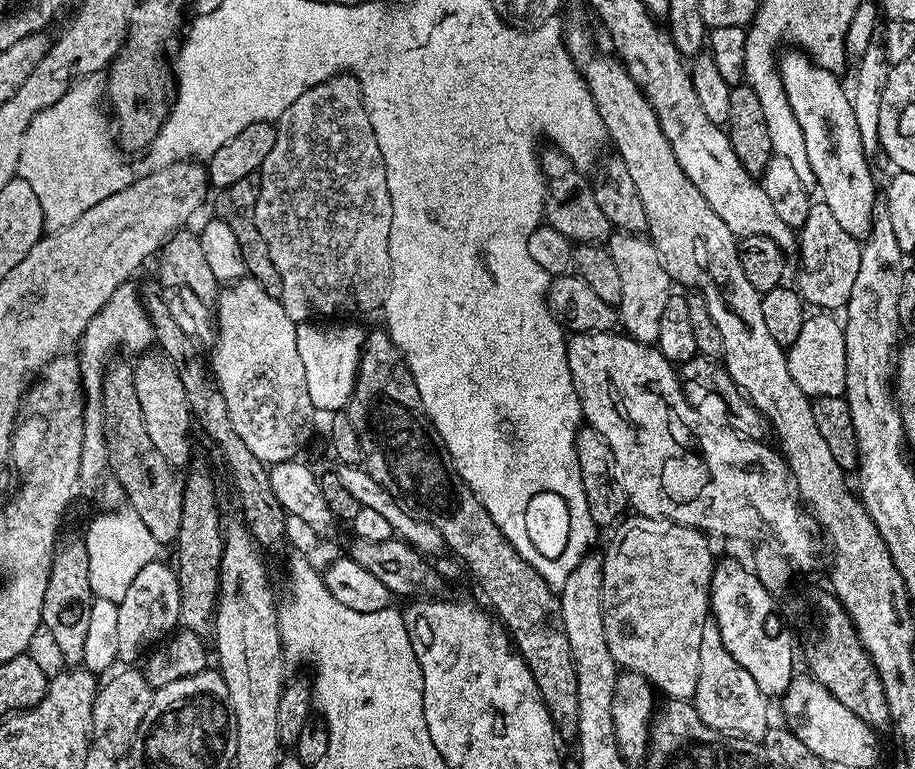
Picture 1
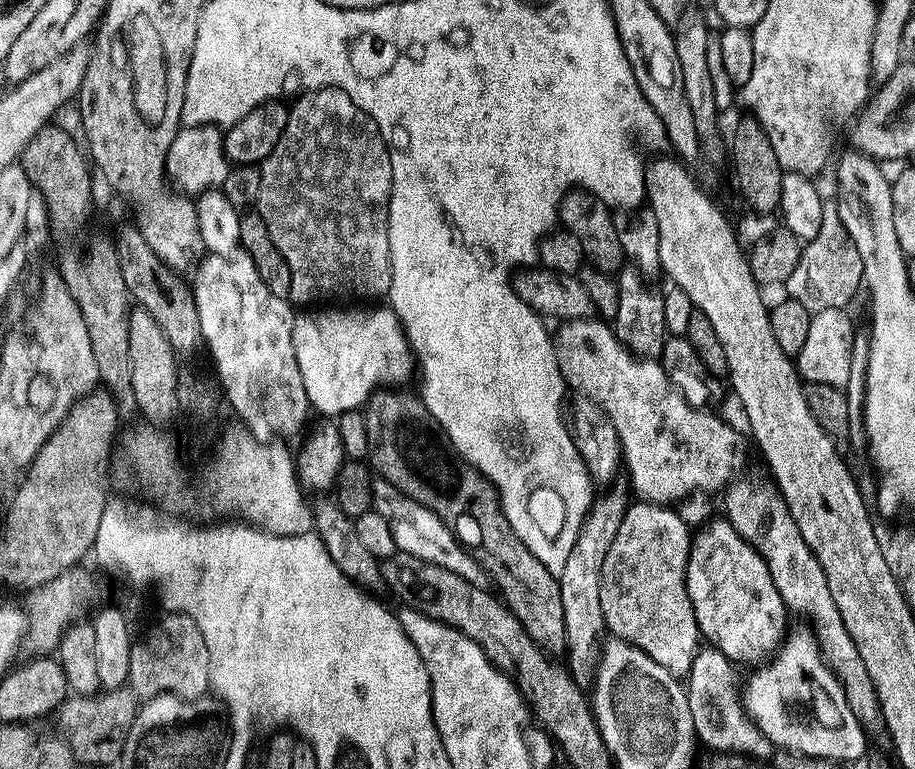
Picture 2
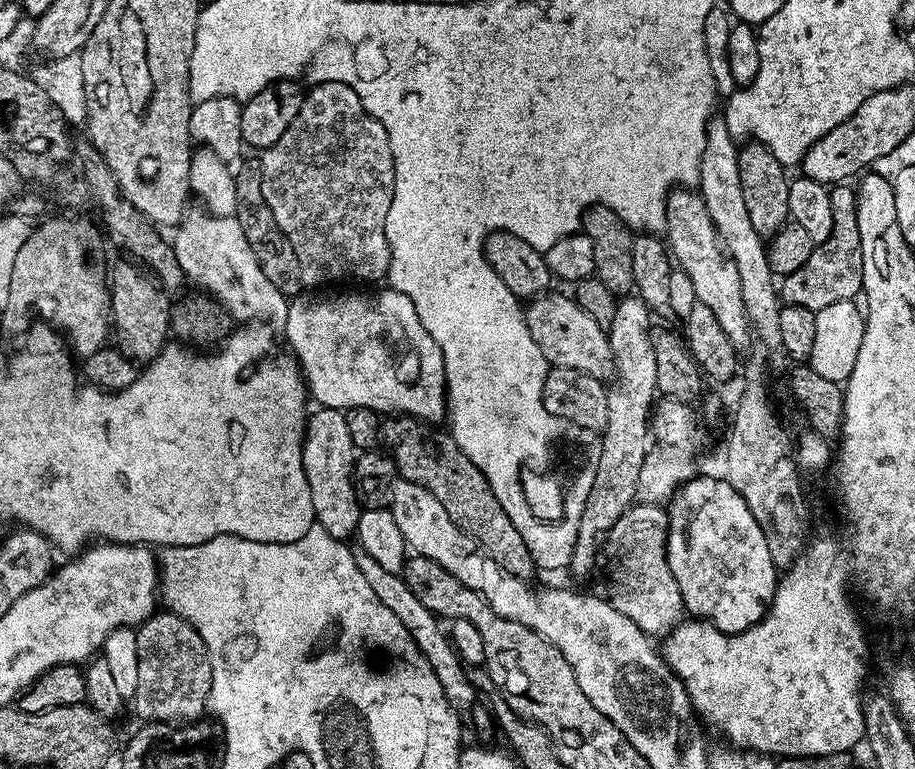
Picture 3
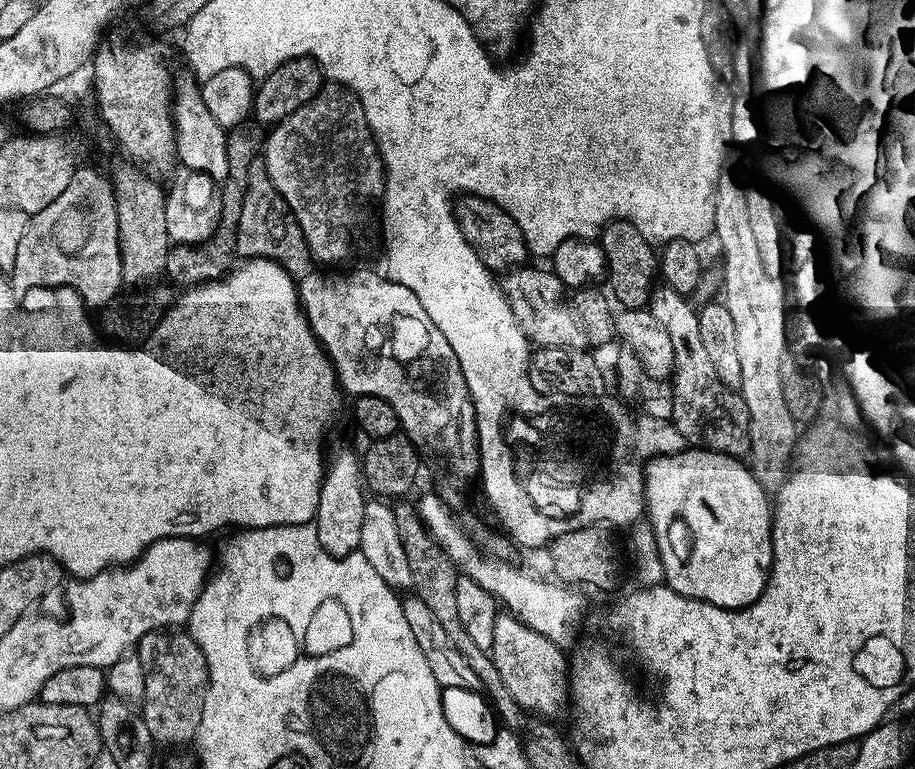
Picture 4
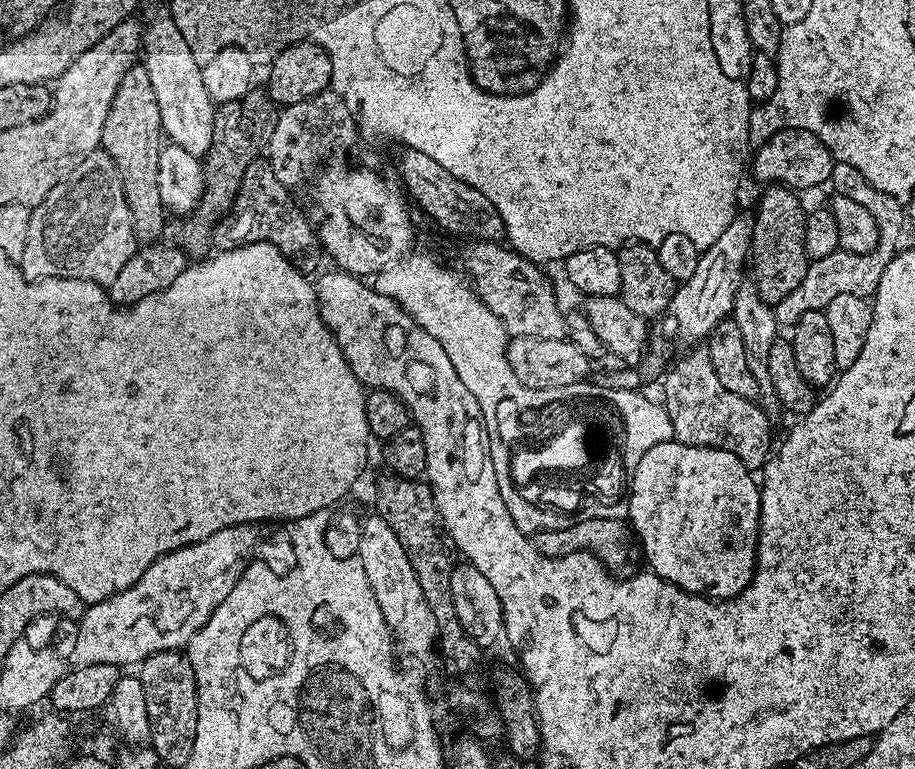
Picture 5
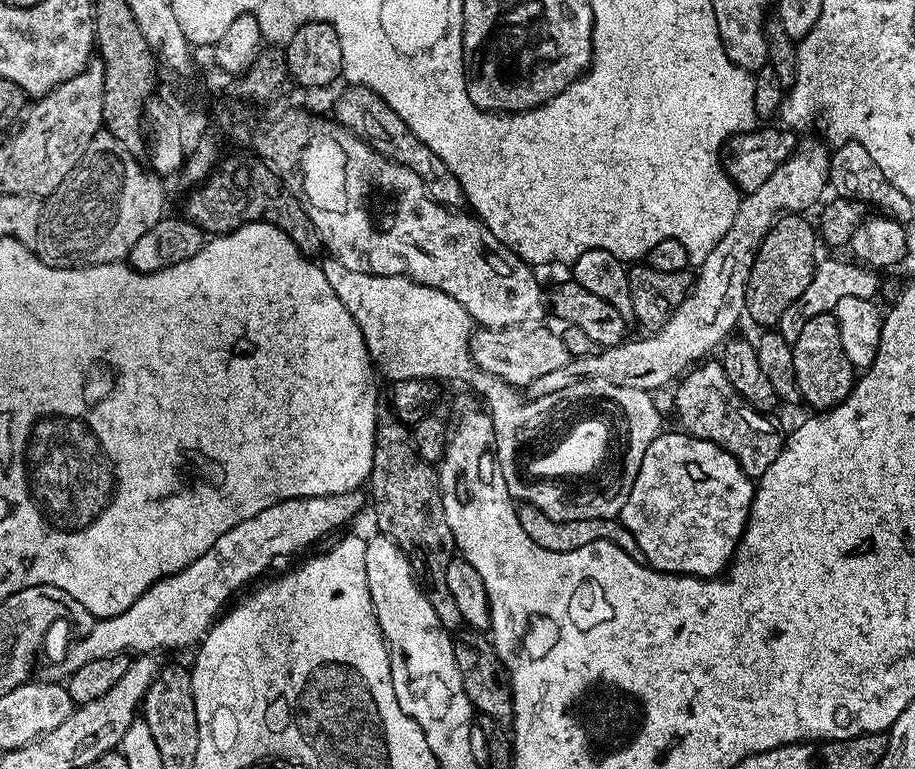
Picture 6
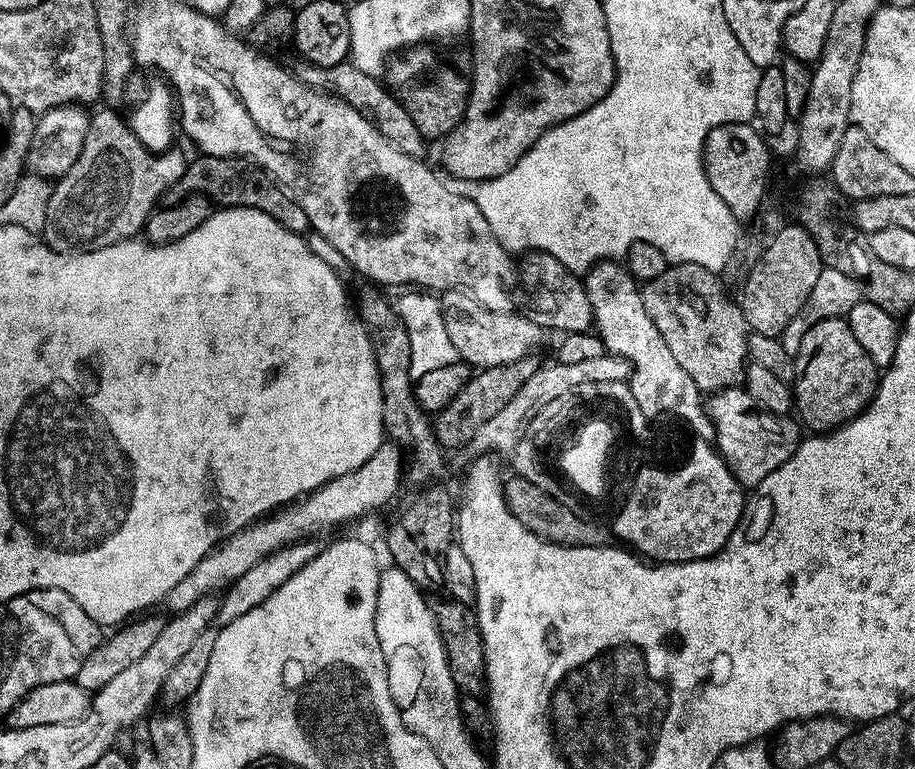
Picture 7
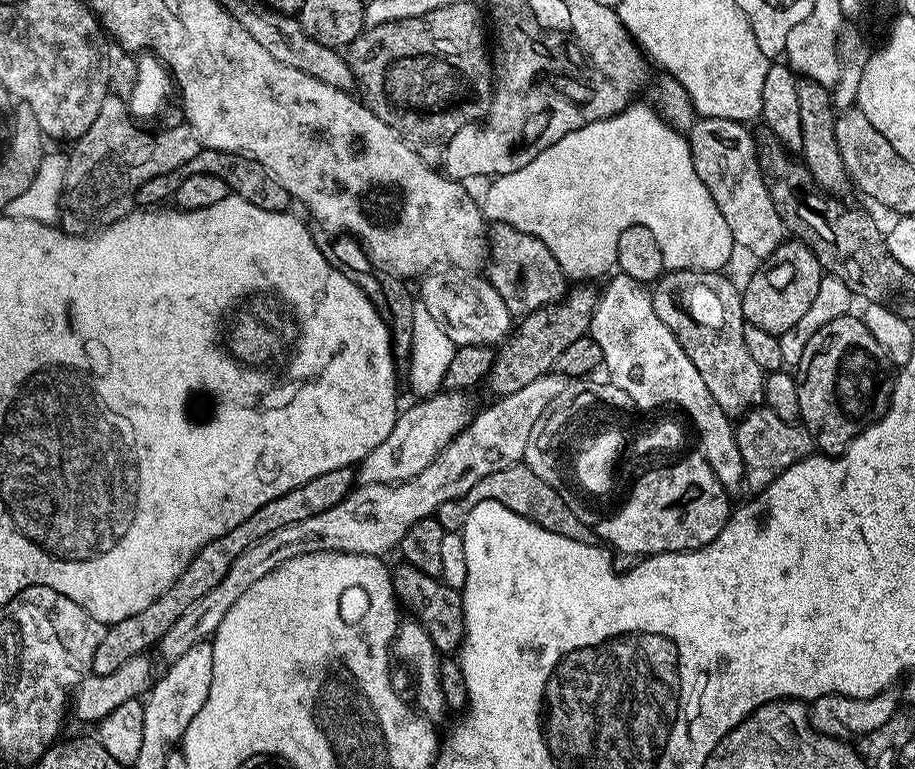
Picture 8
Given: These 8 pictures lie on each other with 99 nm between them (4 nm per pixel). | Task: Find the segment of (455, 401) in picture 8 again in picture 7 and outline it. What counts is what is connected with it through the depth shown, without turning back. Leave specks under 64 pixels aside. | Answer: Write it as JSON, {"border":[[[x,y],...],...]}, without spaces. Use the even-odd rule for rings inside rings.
{"border":[[[395,443],[381,444],[378,450],[374,450],[374,454],[370,454],[370,458],[366,458],[366,462],[362,462],[362,466],[358,466],[358,470],[350,470],[346,474],[335,476],[316,491],[309,492],[307,496],[273,511],[217,544],[211,552],[205,554],[202,562],[198,562],[198,566],[194,566],[190,574],[186,574],[186,578],[182,578],[182,582],[178,582],[178,586],[174,586],[174,590],[170,590],[166,598],[169,613],[184,612],[190,606],[194,606],[198,598],[219,593],[242,574],[246,574],[246,570],[250,570],[250,566],[254,566],[262,558],[279,548],[284,548],[287,544],[295,544],[319,533],[316,532],[319,528],[348,524],[351,520],[390,503],[392,495],[400,488],[400,476],[402,480],[406,472],[406,460],[403,455],[400,457],[399,451],[401,452],[401,449]]]}

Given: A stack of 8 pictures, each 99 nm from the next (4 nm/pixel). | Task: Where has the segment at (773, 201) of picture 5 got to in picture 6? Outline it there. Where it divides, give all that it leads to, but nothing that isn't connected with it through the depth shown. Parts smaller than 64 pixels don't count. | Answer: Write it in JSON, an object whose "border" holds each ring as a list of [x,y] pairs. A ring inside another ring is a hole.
{"border":[[[789,214],[780,217],[776,225],[766,234],[758,254],[754,258],[754,266],[750,270],[750,278],[746,286],[744,311],[747,319],[752,319],[760,326],[779,325],[782,313],[802,295],[802,290],[810,286],[810,278],[814,278],[814,270],[818,263],[816,244],[818,232],[804,214]]]}

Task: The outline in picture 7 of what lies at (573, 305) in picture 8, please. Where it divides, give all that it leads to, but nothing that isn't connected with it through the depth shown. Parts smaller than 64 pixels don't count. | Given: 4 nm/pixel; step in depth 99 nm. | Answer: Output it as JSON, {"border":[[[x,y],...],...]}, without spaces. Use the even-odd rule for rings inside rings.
{"border":[[[525,358],[501,368],[482,368],[469,375],[462,390],[454,394],[454,402],[450,402],[450,406],[446,406],[441,412],[435,413],[434,431],[441,449],[449,450],[448,448],[460,448],[463,444],[471,445],[477,430],[486,422],[490,422],[490,418],[494,418],[494,414],[498,414],[498,410],[502,410],[502,406],[506,406],[506,402],[510,402],[510,398],[514,398],[514,394],[518,394],[522,386],[526,386],[526,382],[530,382],[530,378],[540,367],[541,361]]]}

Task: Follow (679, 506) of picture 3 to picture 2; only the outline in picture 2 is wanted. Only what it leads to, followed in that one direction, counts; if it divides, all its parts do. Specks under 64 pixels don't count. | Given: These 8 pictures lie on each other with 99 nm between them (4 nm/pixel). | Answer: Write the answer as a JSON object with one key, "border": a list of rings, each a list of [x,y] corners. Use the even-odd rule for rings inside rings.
{"border":[[[709,519],[706,526],[701,527],[692,536],[685,580],[690,602],[693,603],[699,635],[730,661],[740,666],[742,664],[756,666],[767,661],[784,643],[790,613],[778,594],[778,586],[774,586],[774,578],[770,578],[770,570],[766,570],[766,562],[762,554],[758,554],[758,550],[754,550],[754,546],[750,546],[750,542],[746,542],[746,538],[738,534],[738,530],[734,530],[734,526],[728,519]]]}

